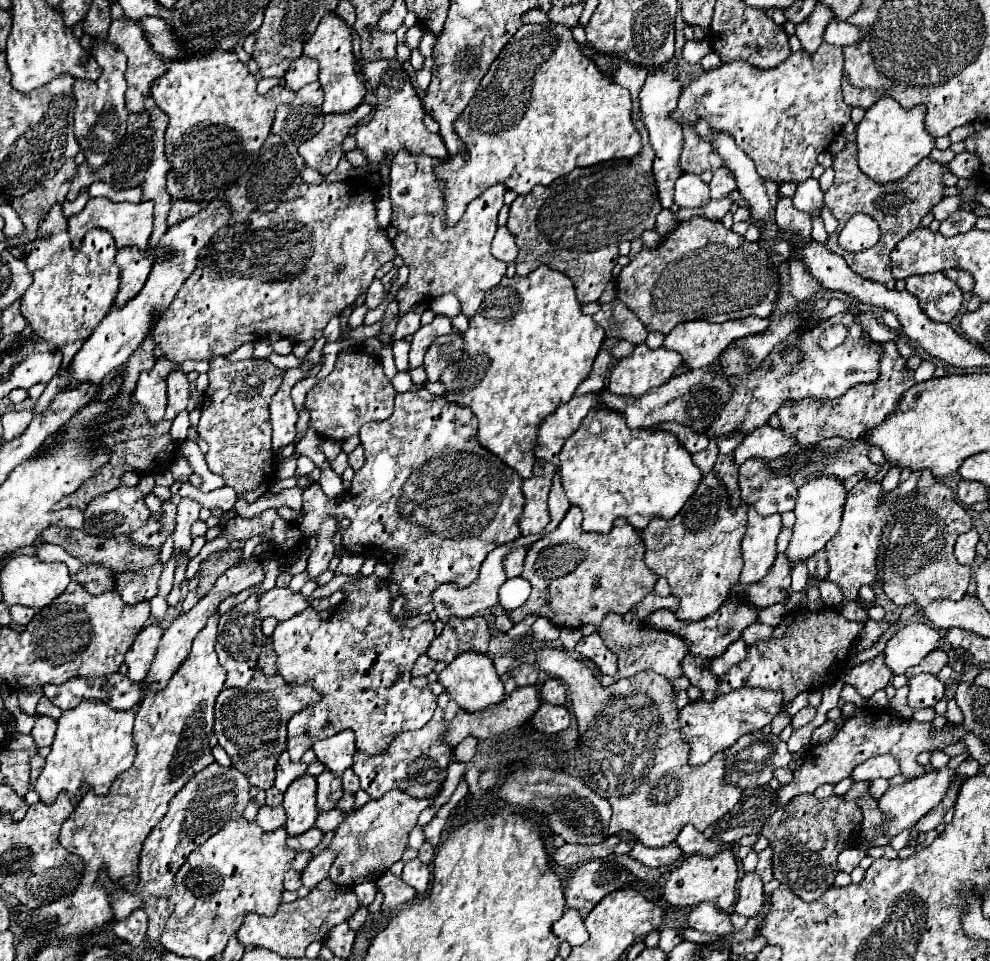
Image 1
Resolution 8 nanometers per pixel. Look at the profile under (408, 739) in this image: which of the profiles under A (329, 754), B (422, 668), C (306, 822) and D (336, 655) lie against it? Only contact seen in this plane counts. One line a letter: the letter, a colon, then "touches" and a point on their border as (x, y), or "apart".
A: touches (352, 758)
B: apart
C: apart
D: touches (397, 737)

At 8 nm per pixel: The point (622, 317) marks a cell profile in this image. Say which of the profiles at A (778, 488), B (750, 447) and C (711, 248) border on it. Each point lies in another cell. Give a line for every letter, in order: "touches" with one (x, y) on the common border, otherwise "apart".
A: apart
B: apart
C: touches (634, 313)

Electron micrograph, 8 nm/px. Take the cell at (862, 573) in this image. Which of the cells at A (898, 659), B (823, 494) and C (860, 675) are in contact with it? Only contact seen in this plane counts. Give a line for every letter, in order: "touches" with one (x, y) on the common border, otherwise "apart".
A: apart
B: touches (840, 522)
C: apart

